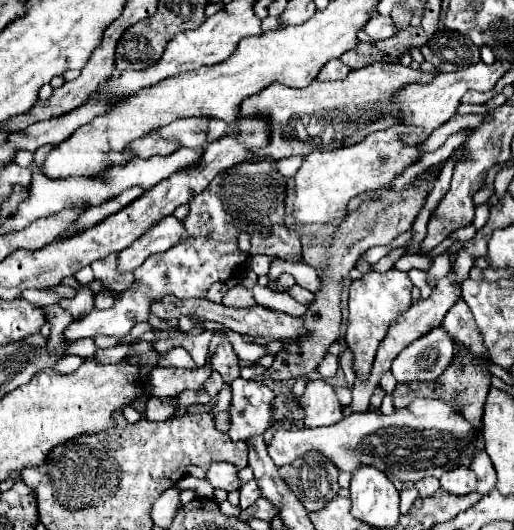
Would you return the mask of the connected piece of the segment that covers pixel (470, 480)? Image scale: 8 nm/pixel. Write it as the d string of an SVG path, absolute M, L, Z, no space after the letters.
M452 469L440 477L440 485L448 493L468 495L476 489L476 477L472 469Z

